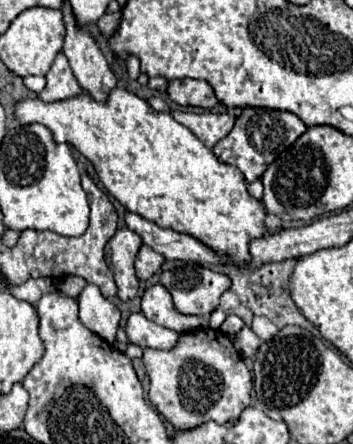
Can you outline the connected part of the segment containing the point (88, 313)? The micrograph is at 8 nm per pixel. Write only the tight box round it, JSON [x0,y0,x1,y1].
[78,284,120,342]

